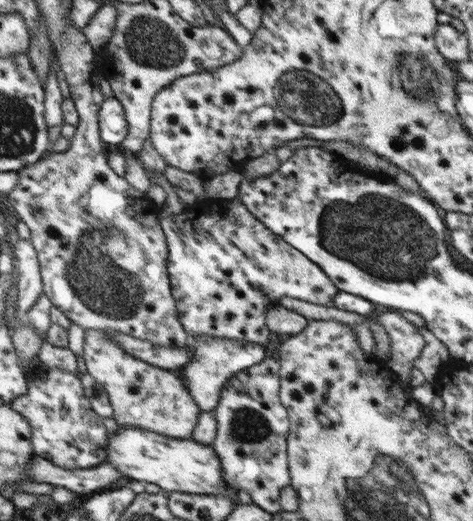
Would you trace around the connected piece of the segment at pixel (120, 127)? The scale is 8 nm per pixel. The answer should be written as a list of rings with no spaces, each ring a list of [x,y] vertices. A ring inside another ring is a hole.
[[[115,97],[104,99],[98,115],[99,137],[110,145],[121,145],[129,131],[123,105]]]

